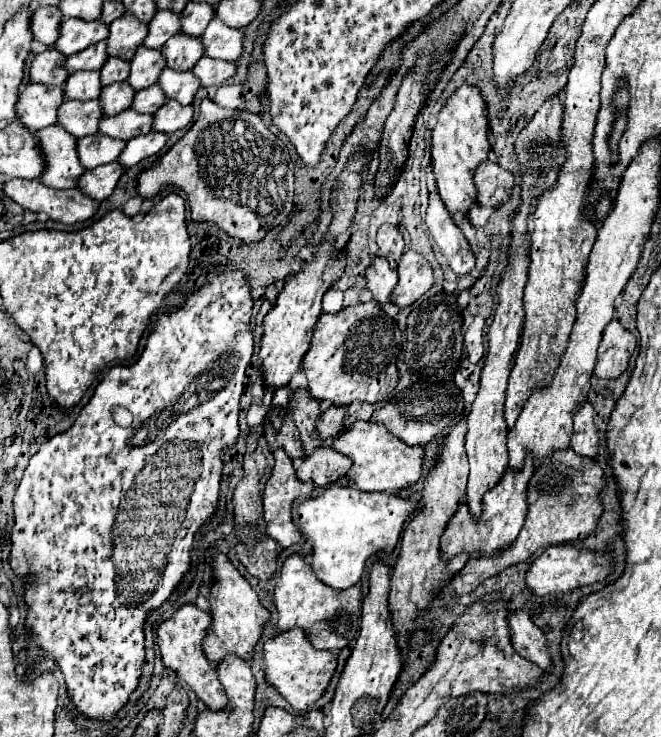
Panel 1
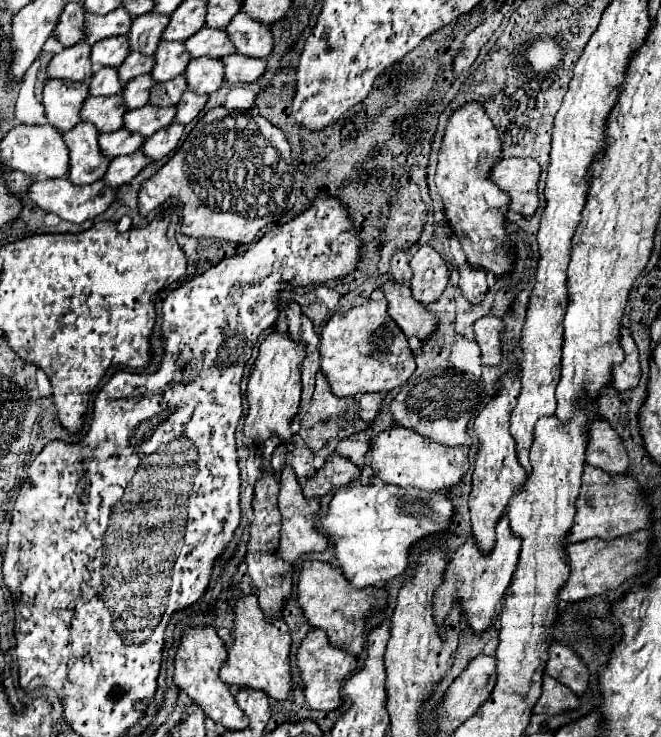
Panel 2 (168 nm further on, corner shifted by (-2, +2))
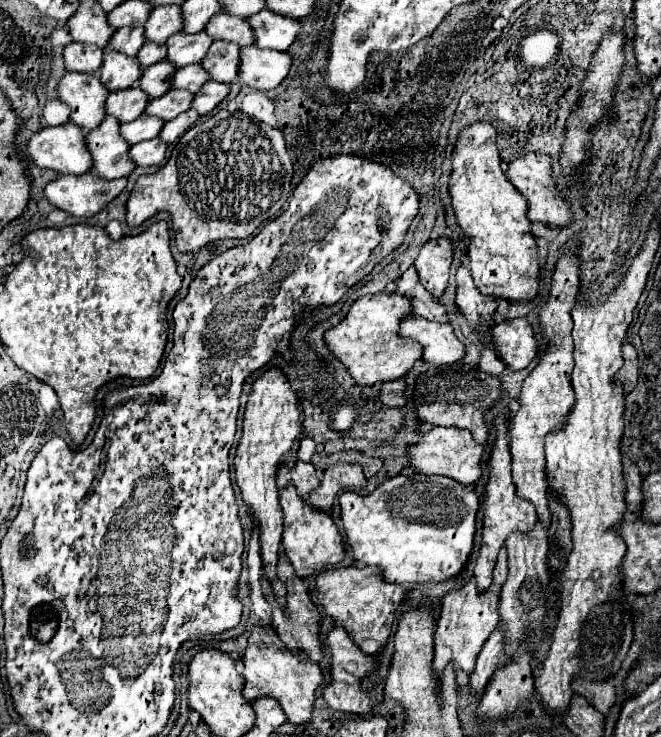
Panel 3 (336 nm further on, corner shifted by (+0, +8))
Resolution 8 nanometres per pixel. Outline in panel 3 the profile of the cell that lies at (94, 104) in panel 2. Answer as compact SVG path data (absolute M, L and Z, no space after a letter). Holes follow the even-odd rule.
M132 86L126 90L110 92L106 100L106 112L116 116L120 122L132 122L144 114L148 102L150 102L150 96L138 86Z

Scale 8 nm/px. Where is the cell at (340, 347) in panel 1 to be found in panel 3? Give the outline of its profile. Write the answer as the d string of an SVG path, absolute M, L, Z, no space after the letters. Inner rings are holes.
M398 292L362 296L352 304L348 316L338 326L326 332L328 348L350 370L352 378L360 386L374 386L376 382L398 380L414 366L416 360L422 358L422 346L412 338L400 336L398 332L400 322L410 314L410 298Z

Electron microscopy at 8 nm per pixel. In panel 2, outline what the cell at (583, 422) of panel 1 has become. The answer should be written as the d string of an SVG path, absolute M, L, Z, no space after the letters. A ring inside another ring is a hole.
M596 418L590 428L590 440L586 446L586 462L602 468L608 474L624 474L628 468L628 456L616 430L604 420Z

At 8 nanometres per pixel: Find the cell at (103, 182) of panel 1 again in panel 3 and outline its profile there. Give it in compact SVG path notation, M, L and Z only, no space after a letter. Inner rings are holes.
M160 138L144 140L130 148L130 158L134 158L136 166L154 166L164 160L166 148L168 148L168 144Z

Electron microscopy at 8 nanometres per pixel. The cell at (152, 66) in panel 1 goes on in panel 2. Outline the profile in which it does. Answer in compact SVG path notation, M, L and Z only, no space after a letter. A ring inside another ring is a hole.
M160 40L156 54L154 54L154 68L150 76L156 82L172 80L184 72L184 66L190 62L190 54L184 50L182 42L166 42Z

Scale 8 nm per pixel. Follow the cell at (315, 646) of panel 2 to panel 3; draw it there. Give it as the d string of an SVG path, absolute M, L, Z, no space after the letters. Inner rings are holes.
M334 626L328 636L328 648L332 654L332 682L324 686L324 700L330 708L350 714L370 714L374 710L374 702L370 700L370 694L362 688L362 680L372 674L378 668L378 658L364 654L350 634L342 626Z

